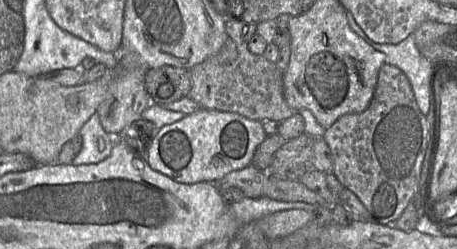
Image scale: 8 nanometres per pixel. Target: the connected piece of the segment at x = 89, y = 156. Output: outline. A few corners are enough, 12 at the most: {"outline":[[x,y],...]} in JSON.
{"outline":[[98,112],[79,134],[82,148],[73,165],[95,164],[110,156],[115,137]]}

